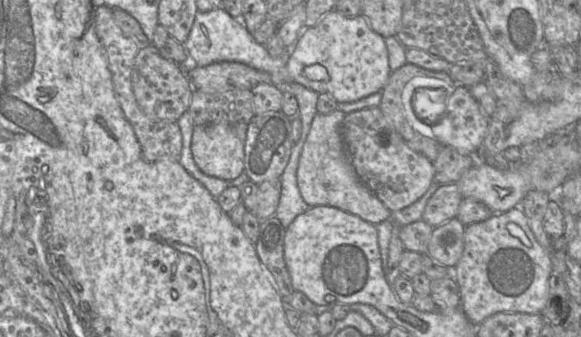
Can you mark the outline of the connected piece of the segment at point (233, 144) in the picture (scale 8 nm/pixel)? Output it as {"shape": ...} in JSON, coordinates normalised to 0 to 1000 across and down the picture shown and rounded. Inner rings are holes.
{"shape":[[[365,362],[336,371],[330,395],[329,451],[339,496],[358,522],[389,537],[408,528],[420,507],[420,433],[427,368]]]}

